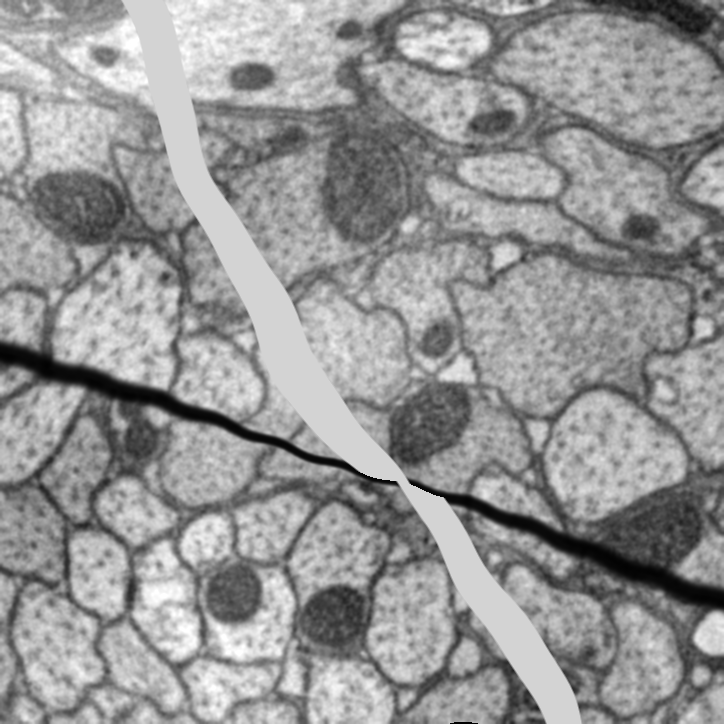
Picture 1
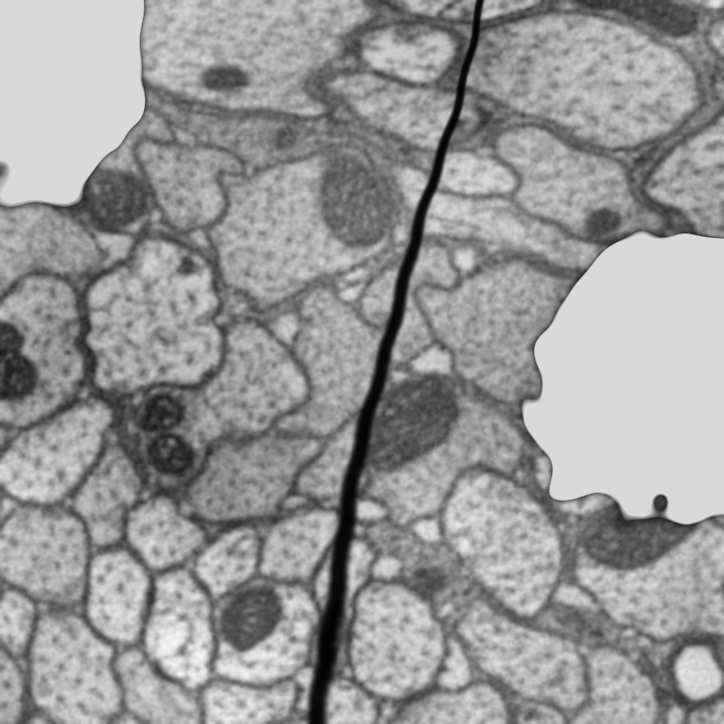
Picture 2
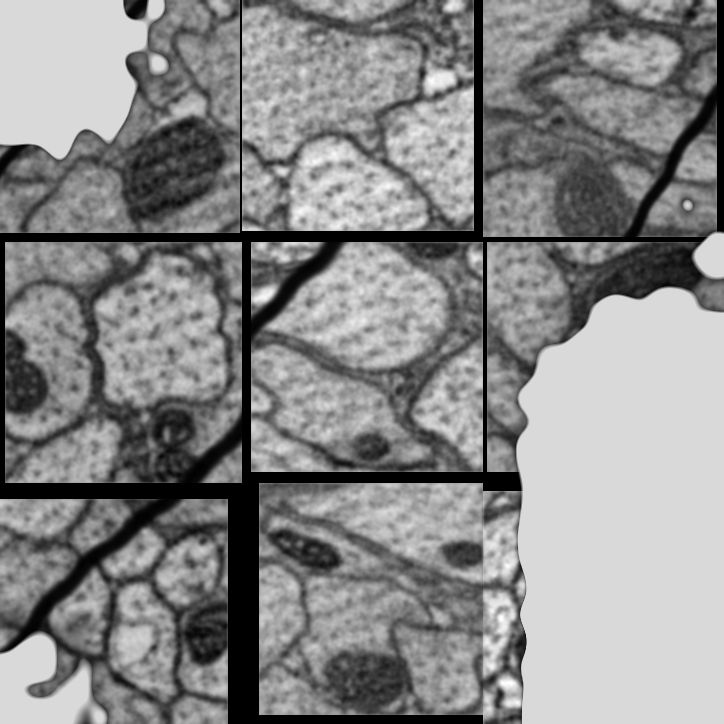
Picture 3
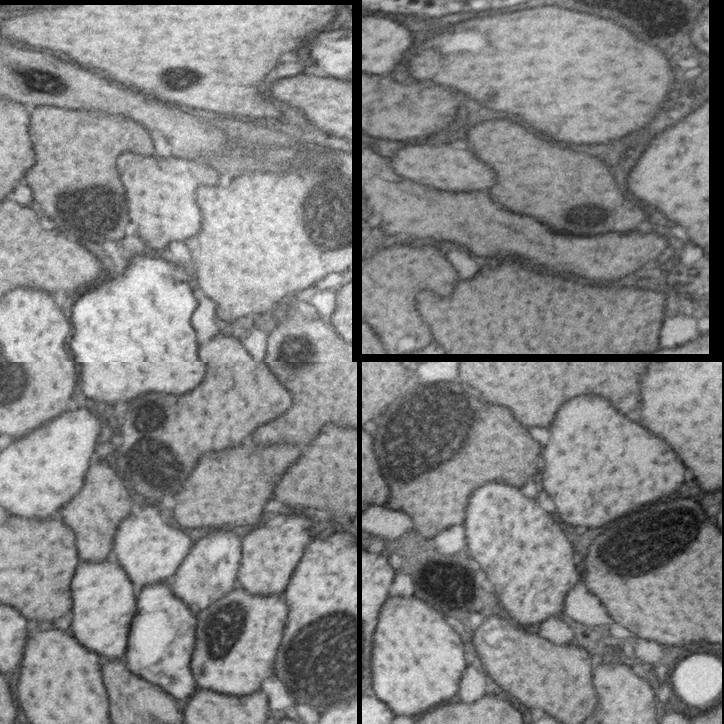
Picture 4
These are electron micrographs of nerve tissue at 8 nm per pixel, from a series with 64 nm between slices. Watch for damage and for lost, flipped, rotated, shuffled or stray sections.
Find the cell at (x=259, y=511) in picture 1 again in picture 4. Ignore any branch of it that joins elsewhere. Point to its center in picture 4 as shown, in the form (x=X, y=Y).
(x=271, y=554)

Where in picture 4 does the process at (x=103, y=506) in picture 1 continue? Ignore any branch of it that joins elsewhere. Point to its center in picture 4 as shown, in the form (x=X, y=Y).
(x=153, y=553)

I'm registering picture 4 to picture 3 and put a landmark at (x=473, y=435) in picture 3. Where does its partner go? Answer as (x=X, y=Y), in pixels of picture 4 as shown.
(x=695, y=201)

